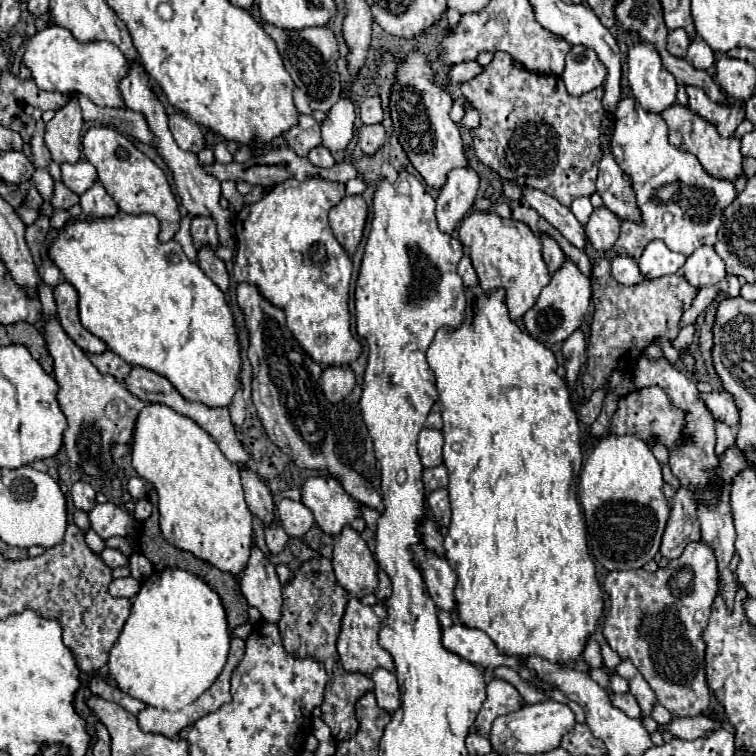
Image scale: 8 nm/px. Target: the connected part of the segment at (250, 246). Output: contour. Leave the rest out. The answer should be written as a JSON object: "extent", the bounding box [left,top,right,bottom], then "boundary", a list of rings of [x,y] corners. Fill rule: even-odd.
{"extent":[232,179,362,367],"boundary":[[[288,179],[268,191],[258,203],[246,205],[236,217],[236,259],[232,277],[238,283],[256,283],[276,307],[286,313],[288,329],[304,347],[304,351],[322,367],[350,365],[362,353],[362,345],[352,337],[348,293],[352,277],[352,261],[344,247],[328,227],[328,211],[346,195],[342,183],[326,179],[296,181]]]}

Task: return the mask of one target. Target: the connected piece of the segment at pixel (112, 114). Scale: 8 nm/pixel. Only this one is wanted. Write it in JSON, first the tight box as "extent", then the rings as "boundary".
{"extent":[78,95,154,147],"boundary":[[[78,95],[80,105],[82,105],[82,113],[86,121],[92,121],[96,125],[108,125],[118,129],[124,135],[130,135],[134,139],[138,139],[140,143],[148,143],[154,147],[152,143],[152,133],[148,131],[148,123],[144,123],[142,115],[136,115],[134,111],[128,109],[116,109],[116,107],[98,107],[94,105],[88,97]]]}

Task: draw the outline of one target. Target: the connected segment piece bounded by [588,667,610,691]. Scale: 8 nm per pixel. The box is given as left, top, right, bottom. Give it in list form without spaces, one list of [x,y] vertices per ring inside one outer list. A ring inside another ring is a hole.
[[[588,669],[588,675],[600,685],[600,687],[604,687],[606,691],[610,691],[610,677],[608,677],[608,673],[604,673],[602,669]]]

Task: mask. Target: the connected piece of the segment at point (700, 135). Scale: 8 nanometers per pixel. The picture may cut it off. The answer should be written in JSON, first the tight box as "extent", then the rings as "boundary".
{"extent":[662,105,742,181],"boundary":[[[672,105],[662,113],[662,119],[668,123],[668,139],[674,147],[680,147],[682,151],[688,151],[698,157],[702,167],[708,175],[716,179],[736,181],[742,177],[742,153],[740,153],[740,139],[738,137],[720,137],[716,127],[708,123],[706,119],[700,119],[700,115],[692,113],[688,107]]]}

